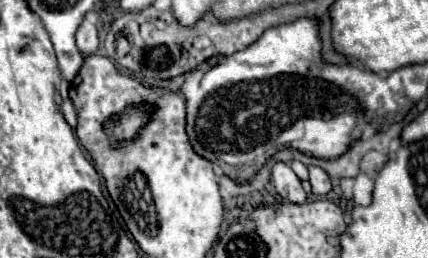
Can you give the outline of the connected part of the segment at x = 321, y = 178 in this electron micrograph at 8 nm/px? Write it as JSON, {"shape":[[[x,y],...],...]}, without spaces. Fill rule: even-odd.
{"shape":[[[310,166],[310,184],[312,184],[312,192],[316,196],[326,196],[330,190],[332,190],[332,184],[330,184],[330,176],[318,168],[318,166]]]}

